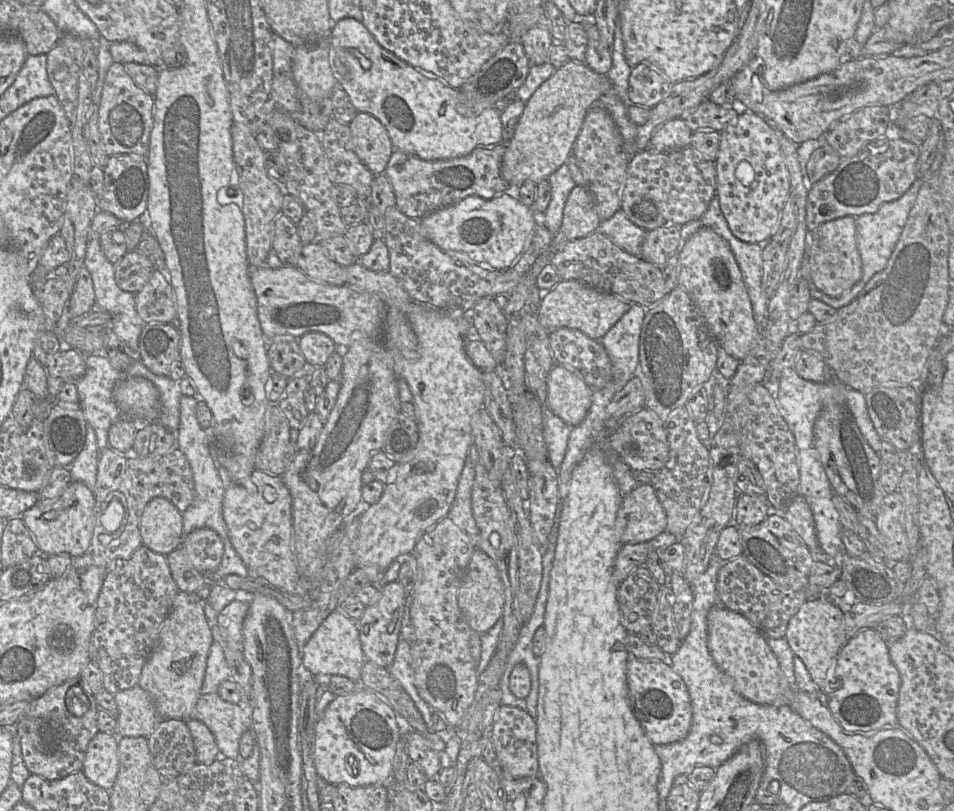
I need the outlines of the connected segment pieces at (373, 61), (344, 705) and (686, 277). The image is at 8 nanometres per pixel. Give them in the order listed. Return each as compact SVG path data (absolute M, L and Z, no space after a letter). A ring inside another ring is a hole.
M353 18L338 20L328 37L332 45L331 65L340 87L348 94L357 111L376 117L386 128L392 144L407 154L424 160L448 160L469 154L478 147L494 146L503 142L500 110L483 106L467 98L460 89L429 77L417 68L383 48L366 28Z
M361 686L352 693L338 695L315 725L313 762L316 772L334 785L383 785L392 773L400 736L395 711L373 691Z
M702 228L683 243L678 252L678 286L686 290L706 321L719 348L739 361L758 343L760 327L754 320L751 301L740 268L726 241L709 228Z

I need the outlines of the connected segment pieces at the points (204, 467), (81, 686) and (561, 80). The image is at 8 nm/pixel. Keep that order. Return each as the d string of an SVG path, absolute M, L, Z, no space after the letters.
M182 396L180 400L180 422L176 434L177 448L182 451L190 464L195 487L194 501L182 513L183 534L187 535L198 528L209 528L214 530L223 542L224 552L220 565L212 574L205 574L208 583L211 584L210 594L205 602L209 603L215 611L220 612L231 602L238 599L241 594L223 584L215 584L215 582L228 575L245 577L251 571L237 554L230 541L228 528L223 517L223 500L224 493L228 487L228 480L221 474L208 430L203 429L197 420L196 409L199 400L198 396Z
M80 677L55 686L30 702L29 708L15 725L22 758L30 775L59 780L82 771L88 744L99 732L98 712L93 692Z
M569 60L542 83L525 102L524 111L507 143L501 176L512 187L525 182L540 183L565 164L589 109L604 94L613 91L607 75L592 70L585 62Z

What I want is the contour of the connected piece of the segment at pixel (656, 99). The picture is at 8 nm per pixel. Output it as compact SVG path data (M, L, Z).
M638 63L629 76L630 102L652 109L667 95L672 84L649 63Z

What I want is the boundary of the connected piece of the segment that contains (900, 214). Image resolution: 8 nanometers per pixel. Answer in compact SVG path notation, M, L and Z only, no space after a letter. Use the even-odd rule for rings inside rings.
M918 179L912 184L912 186L907 190L900 198L892 201L887 202L881 205L881 207L878 209L877 212L872 214L863 214L858 217L855 217L855 224L856 224L856 239L858 244L858 250L862 261L862 269L861 269L861 278L860 280L846 293L844 293L840 297L831 297L820 290L818 290L814 284L812 283L809 275L809 263L808 261L805 261L805 251L804 251L804 266L803 266L803 274L802 276L805 278L805 280L808 283L810 295L812 298L815 298L835 309L839 309L841 307L847 306L849 303L851 303L862 291L862 289L865 287L865 285L868 283L868 281L877 273L881 272L887 265L887 262L899 240L899 237L903 231L904 225L906 224L906 221L908 219L909 213L916 201L916 198L918 196L920 187L922 185L923 179Z

